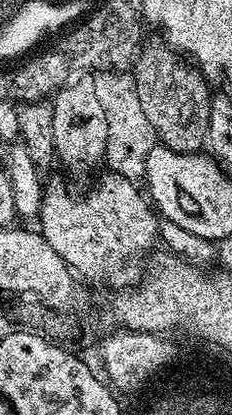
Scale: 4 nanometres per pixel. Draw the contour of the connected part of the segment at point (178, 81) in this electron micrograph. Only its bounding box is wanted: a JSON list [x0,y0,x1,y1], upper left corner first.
[133,43,211,152]

